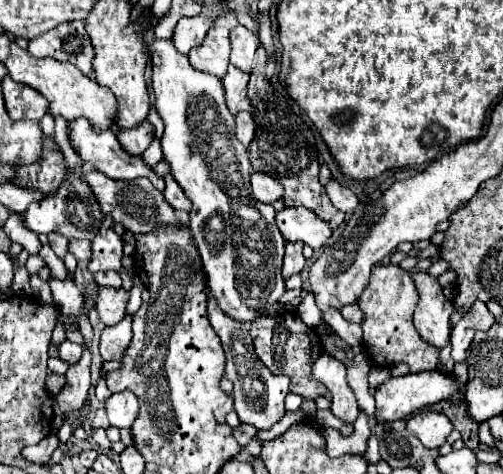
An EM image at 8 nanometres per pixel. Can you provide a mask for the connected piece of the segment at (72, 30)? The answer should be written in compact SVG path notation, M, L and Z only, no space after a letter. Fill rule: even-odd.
M85 21L61 23L59 27L29 41L27 51L33 57L53 57L57 61L73 63L87 77L95 77L93 71L93 45L85 31Z

